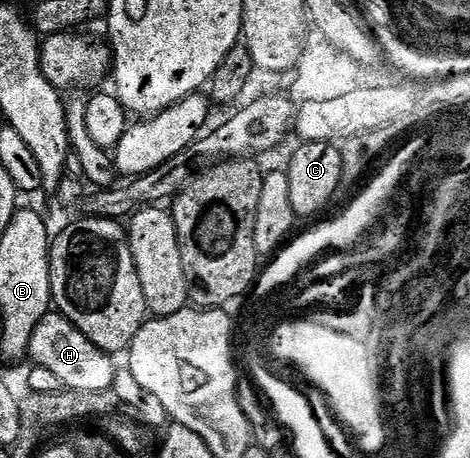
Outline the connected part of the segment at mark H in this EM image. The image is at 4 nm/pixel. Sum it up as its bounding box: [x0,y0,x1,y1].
[28,312,115,392]

